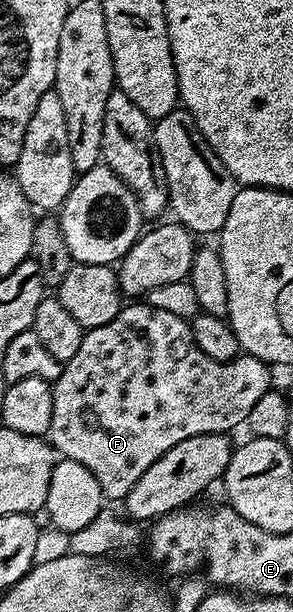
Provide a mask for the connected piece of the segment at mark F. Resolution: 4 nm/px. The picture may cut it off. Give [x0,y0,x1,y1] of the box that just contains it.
[47,300,273,500]

